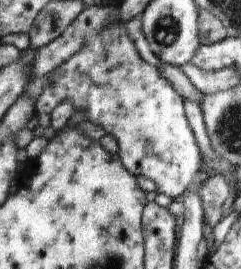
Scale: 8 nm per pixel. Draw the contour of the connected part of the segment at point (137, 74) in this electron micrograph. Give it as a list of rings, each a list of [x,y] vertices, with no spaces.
[[[125,22],[105,23],[96,37],[84,44],[68,62],[63,62],[50,74],[50,84],[35,102],[38,115],[50,114],[60,100],[70,100],[75,110],[86,112],[89,123],[98,124],[107,134],[111,134],[118,143],[117,155],[124,168],[136,176],[150,178],[156,185],[157,194],[166,194],[169,198],[178,198],[192,184],[203,166],[202,155],[194,133],[184,112],[184,99],[158,72],[158,67],[146,63],[138,54],[132,38],[126,32]]]

